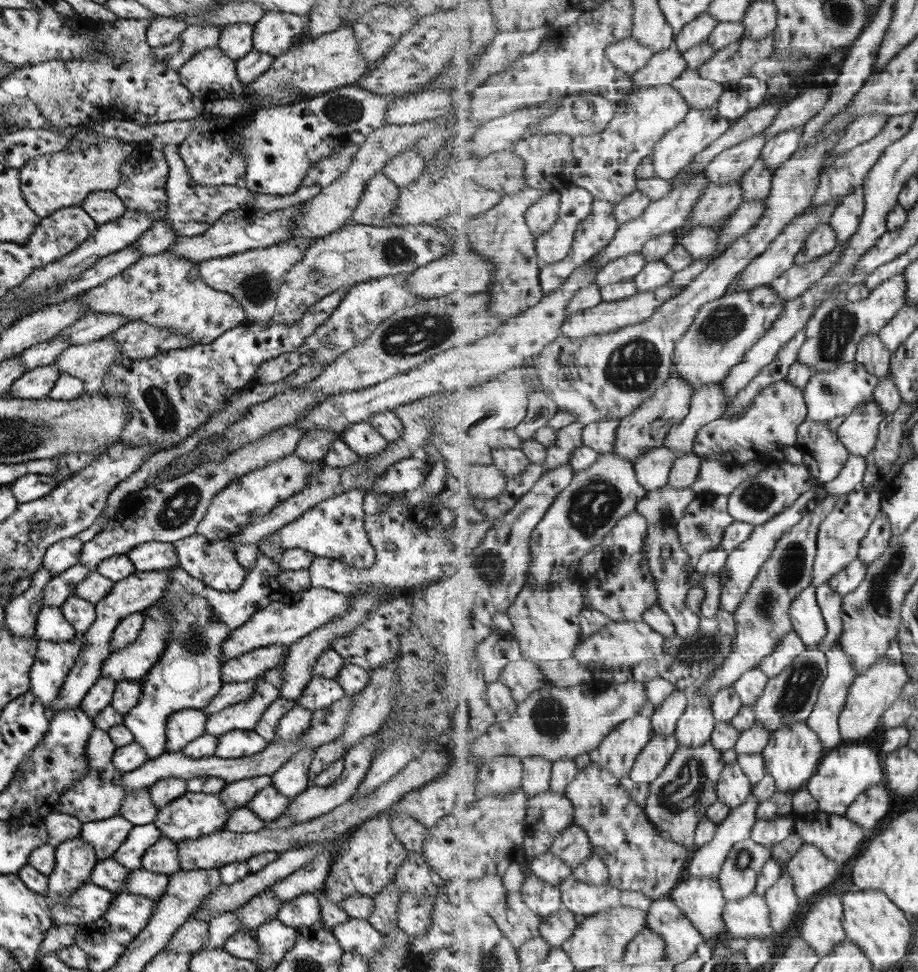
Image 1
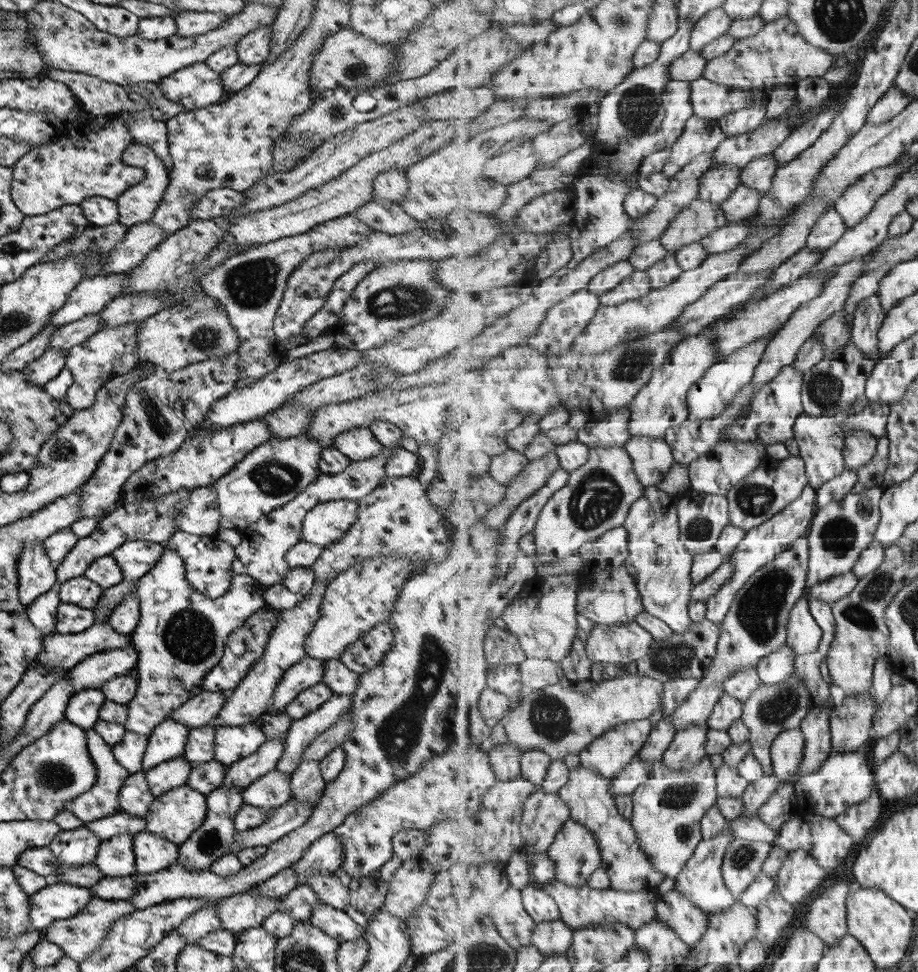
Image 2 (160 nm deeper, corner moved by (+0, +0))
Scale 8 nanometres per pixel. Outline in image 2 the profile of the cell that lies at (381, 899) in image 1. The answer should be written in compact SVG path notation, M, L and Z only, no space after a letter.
M393 854L384 865L372 870L367 876L344 879L349 898L342 911L355 924L364 927L369 917L372 917L377 909L382 908L392 872L395 872L400 862L399 857Z

